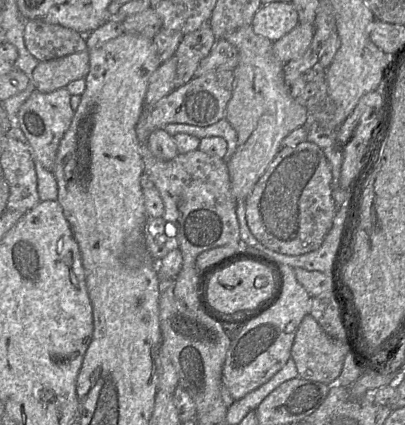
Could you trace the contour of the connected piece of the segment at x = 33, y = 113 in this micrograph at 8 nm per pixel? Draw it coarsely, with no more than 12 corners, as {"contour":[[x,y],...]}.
{"contour":[[64,87],[34,90],[18,122],[34,156],[53,171],[75,111]]}

